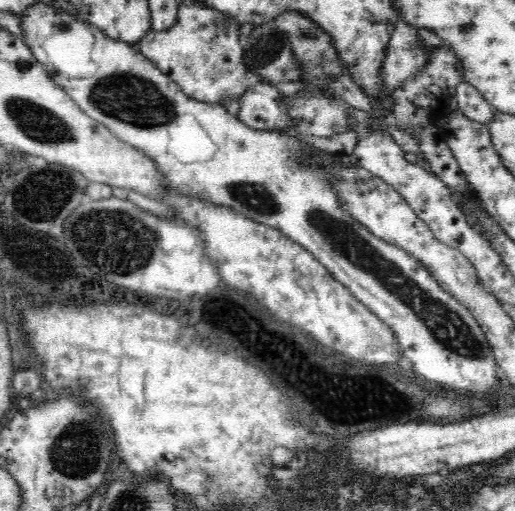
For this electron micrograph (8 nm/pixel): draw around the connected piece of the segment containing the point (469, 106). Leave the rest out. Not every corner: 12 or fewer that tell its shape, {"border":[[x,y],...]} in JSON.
{"border":[[461,82],[455,97],[459,110],[473,122],[494,117],[489,102],[469,83]]}

